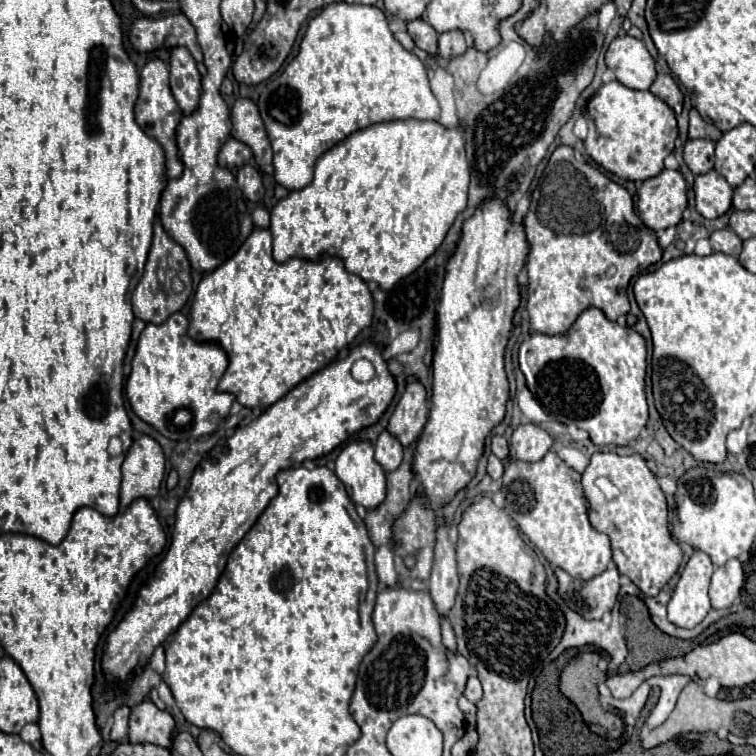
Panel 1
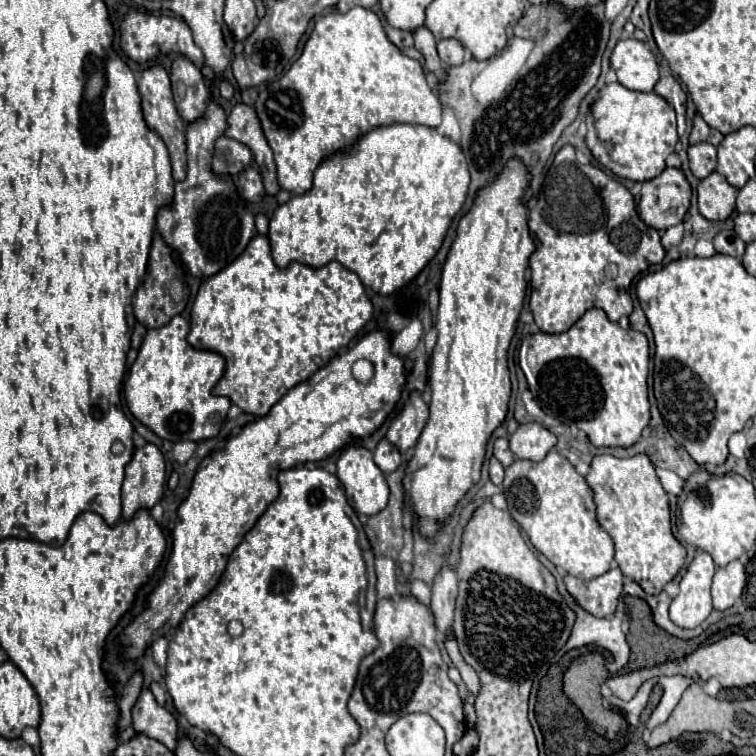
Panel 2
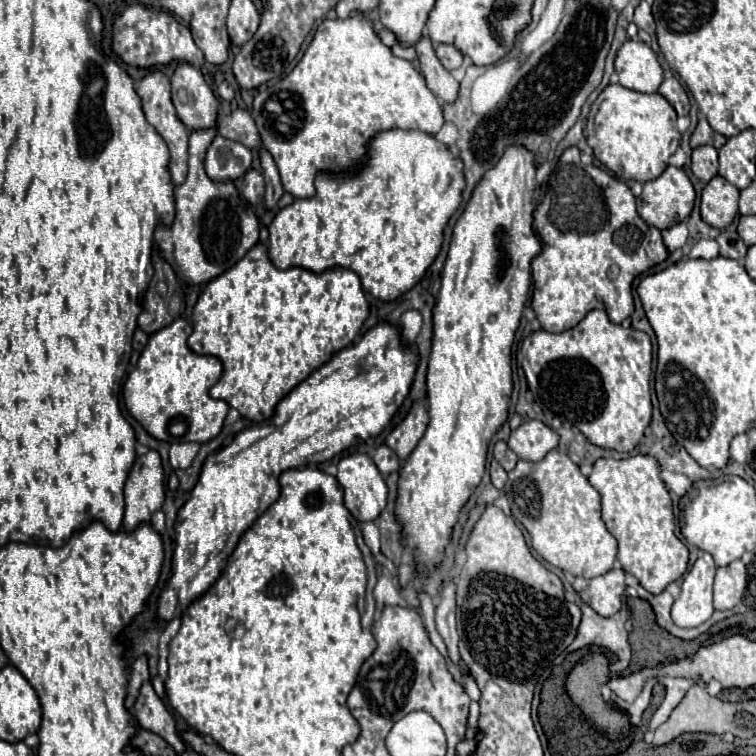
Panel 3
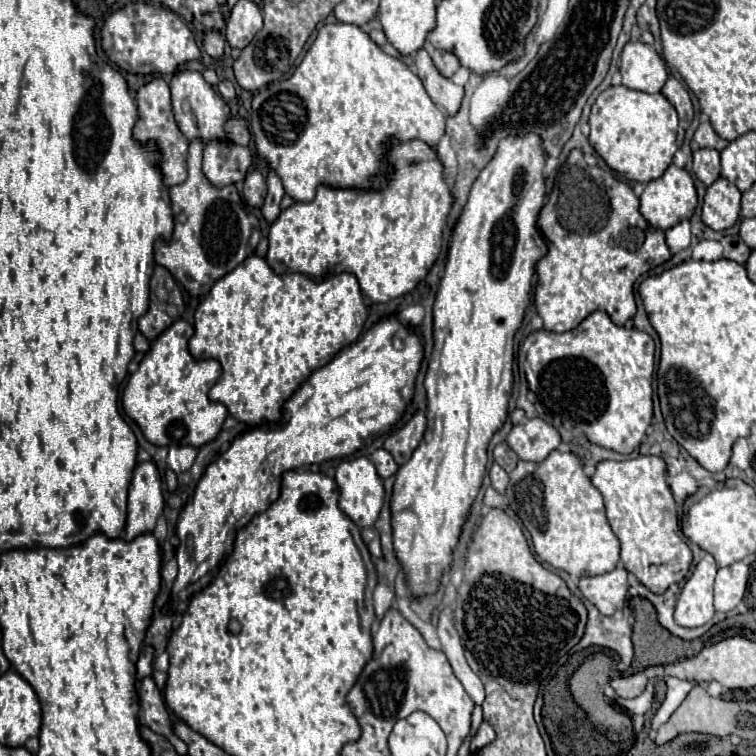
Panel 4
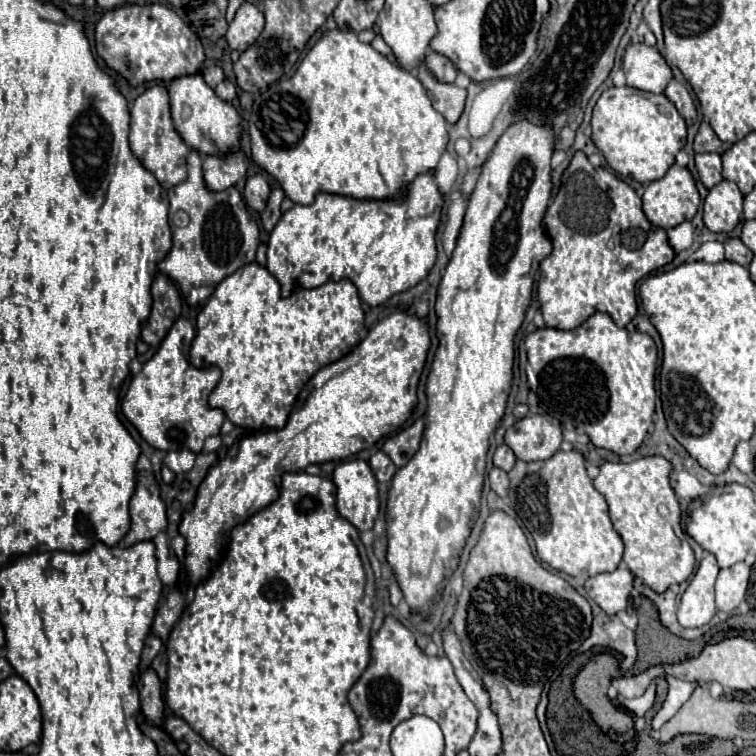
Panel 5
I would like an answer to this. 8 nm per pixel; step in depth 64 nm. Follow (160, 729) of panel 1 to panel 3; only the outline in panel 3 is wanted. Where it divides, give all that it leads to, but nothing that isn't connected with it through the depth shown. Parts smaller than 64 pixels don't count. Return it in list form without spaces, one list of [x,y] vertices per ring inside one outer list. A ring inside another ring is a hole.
[[[150,682],[142,684],[140,696],[136,698],[132,712],[144,730],[150,730],[150,732],[162,736],[178,754],[186,750],[186,744],[180,740],[180,736],[176,732],[172,714],[166,710],[164,702],[158,698],[158,694],[154,692]]]

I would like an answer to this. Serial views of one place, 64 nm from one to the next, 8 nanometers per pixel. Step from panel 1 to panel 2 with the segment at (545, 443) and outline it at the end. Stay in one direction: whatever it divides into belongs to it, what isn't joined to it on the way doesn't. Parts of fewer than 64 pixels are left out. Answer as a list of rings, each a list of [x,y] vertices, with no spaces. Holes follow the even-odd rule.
[[[538,422],[520,424],[510,436],[510,450],[516,458],[542,460],[556,446],[556,436]]]

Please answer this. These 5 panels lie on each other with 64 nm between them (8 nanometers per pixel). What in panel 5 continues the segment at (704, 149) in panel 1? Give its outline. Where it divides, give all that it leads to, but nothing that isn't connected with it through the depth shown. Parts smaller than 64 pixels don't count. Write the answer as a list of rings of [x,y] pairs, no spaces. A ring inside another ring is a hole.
[[[696,154],[696,168],[702,184],[710,190],[720,184],[722,178],[722,160],[718,154]]]

